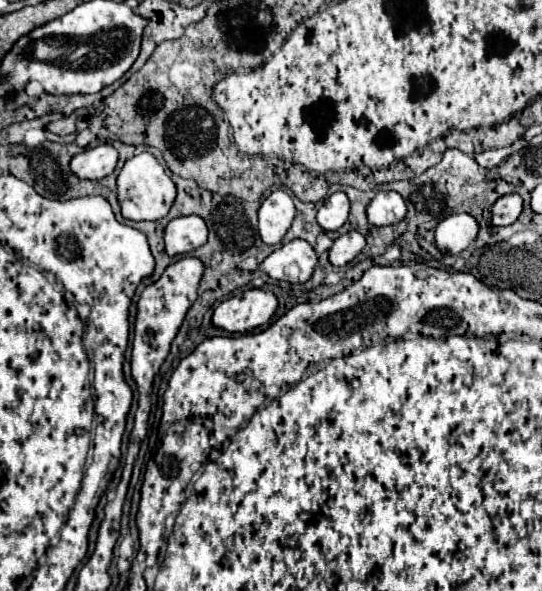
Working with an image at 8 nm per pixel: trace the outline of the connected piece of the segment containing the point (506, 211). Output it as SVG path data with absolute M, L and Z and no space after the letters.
M506 194L496 200L492 208L492 224L494 226L510 226L518 220L522 212L522 198L520 194Z

